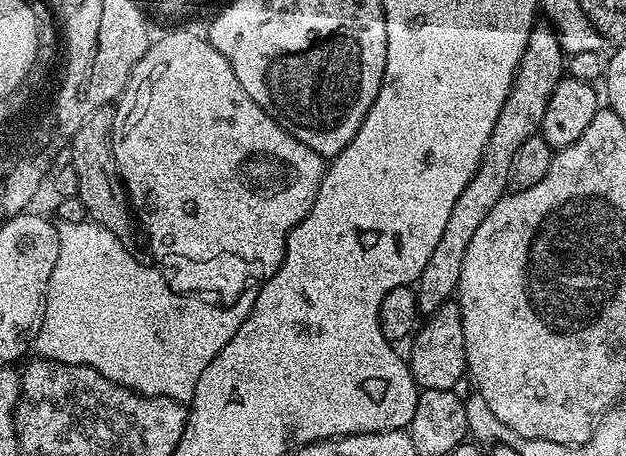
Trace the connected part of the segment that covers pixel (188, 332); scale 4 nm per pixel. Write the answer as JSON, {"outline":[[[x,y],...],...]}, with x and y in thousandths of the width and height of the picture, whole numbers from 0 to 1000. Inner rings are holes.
{"outline":[[[137,485],[129,491],[96,487],[91,581],[85,581],[85,607],[78,607],[75,658],[69,671],[69,702],[53,754],[58,781],[97,792],[110,800],[136,800],[155,809],[174,836],[204,849],[222,866],[249,875],[264,871],[281,884],[297,886],[321,836],[321,818],[359,757],[385,721],[391,695],[404,678],[404,660],[414,638],[395,638],[369,682],[337,682],[324,664],[305,664],[305,656],[280,656],[256,625],[248,596],[222,586],[224,561],[201,542],[174,502]]]}

